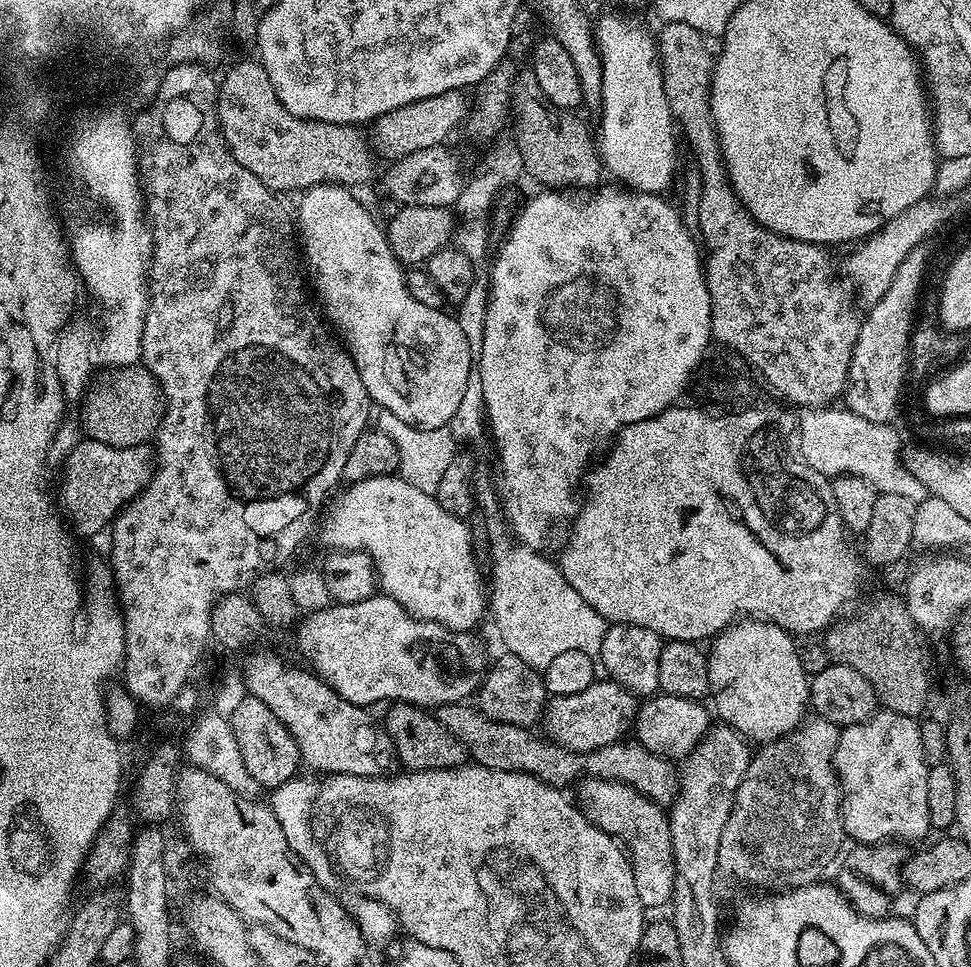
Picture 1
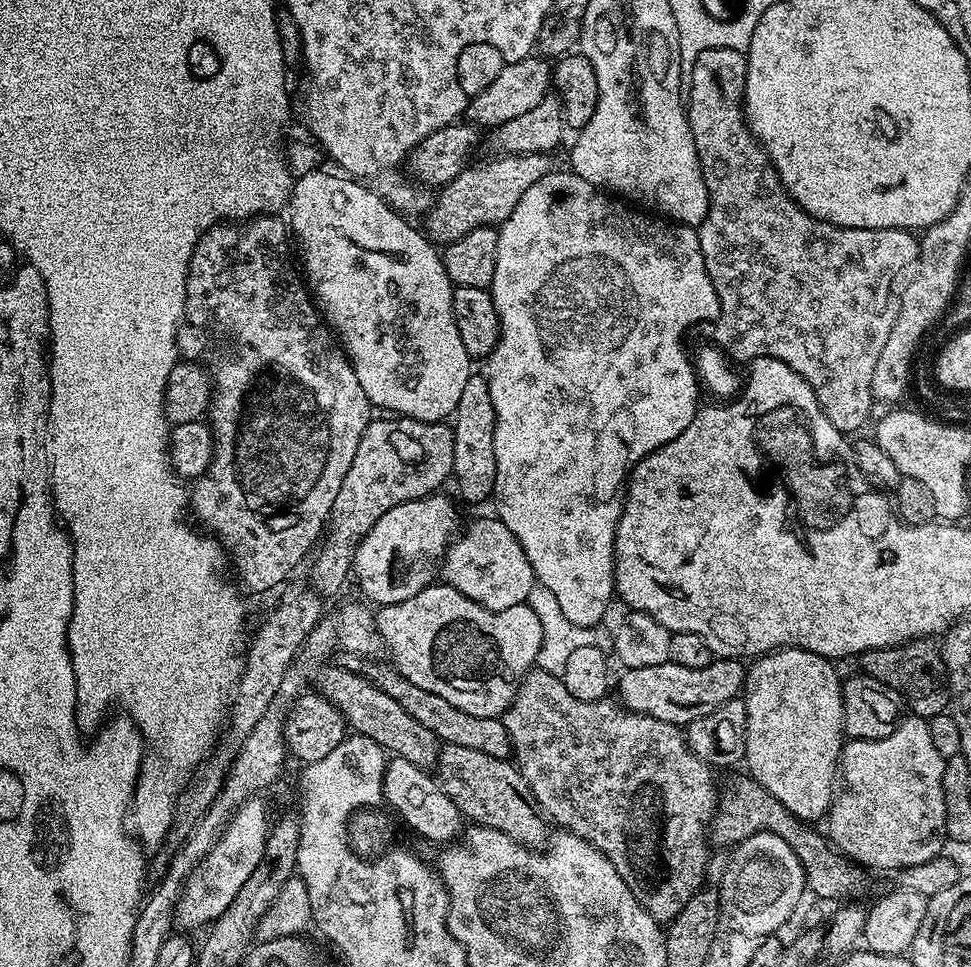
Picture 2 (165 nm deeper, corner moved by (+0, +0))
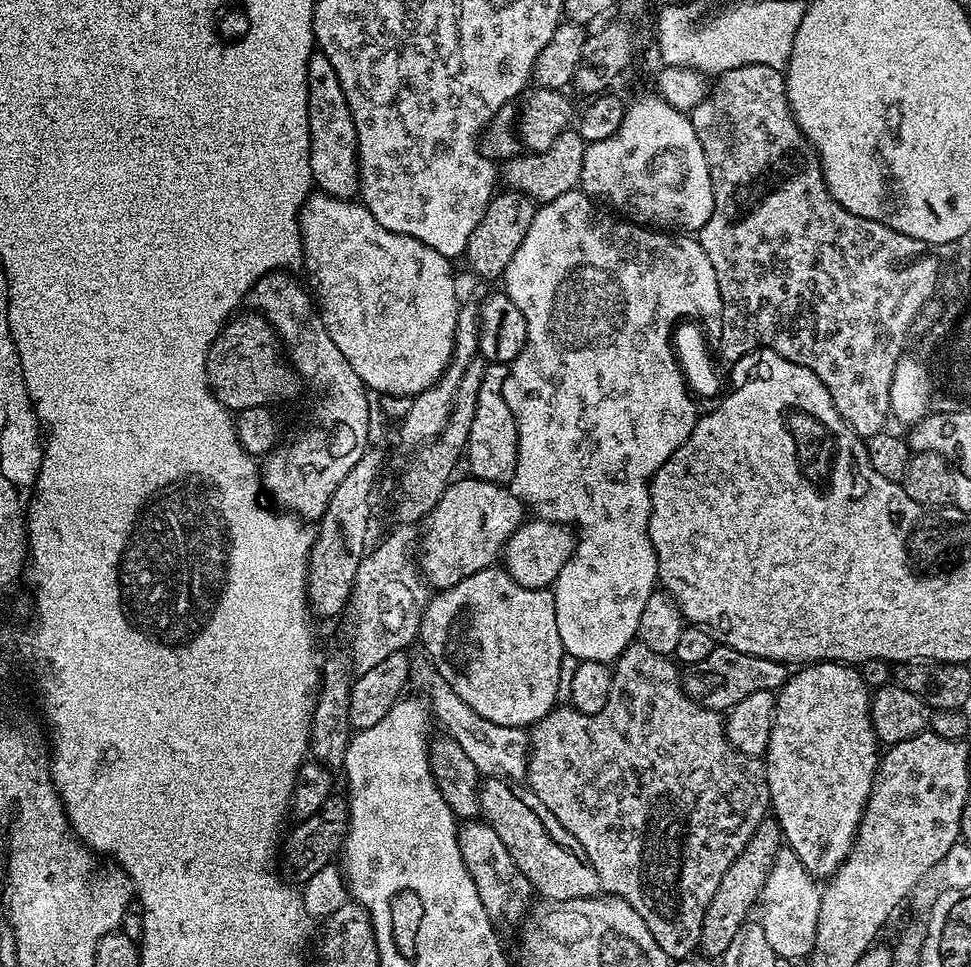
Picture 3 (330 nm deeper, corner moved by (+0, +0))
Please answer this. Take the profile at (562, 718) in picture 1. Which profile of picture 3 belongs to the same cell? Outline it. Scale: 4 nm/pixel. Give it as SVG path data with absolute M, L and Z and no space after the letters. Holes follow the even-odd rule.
M717 646L710 650L710 655L702 658L702 662L687 665L682 672L684 692L694 702L721 714L727 713L742 698L750 698L758 690L776 692L788 681L790 668L787 664L779 664L770 658L758 658L754 654L742 654L742 650L734 650Z

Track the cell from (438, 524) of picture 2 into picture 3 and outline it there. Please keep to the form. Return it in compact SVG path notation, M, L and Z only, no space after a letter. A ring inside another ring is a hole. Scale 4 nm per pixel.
M453 479L422 524L425 532L418 540L418 567L436 590L453 588L462 578L493 567L501 559L506 542L526 519L526 505L508 486L467 479Z

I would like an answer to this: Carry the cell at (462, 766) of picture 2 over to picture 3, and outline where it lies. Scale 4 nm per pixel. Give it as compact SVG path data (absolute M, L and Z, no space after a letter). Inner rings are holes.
M487 777L480 785L480 810L494 834L510 850L510 858L514 858L518 870L526 874L533 889L539 895L541 892L545 901L586 898L601 891L598 874L594 874L594 866L590 866L590 858L586 858L586 850L582 850L578 838L542 806L531 790L526 791L523 783Z

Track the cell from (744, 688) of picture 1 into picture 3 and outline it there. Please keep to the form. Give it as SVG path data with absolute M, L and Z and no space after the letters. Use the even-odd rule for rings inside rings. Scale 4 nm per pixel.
M821 662L801 667L789 675L788 681L784 683L776 692L776 713L774 722L770 730L770 742L766 753L766 767L768 770L768 785L770 786L770 798L772 799L770 808L774 813L774 818L780 824L780 831L787 847L792 848L794 854L801 859L802 864L812 877L831 878L836 875L836 871L842 866L842 862L848 857L848 851L852 848L852 843L856 840L856 831L860 825L860 819L864 813L864 807L868 804L868 799L872 793L872 784L876 781L876 767L880 764L882 755L881 745L876 739L876 731L872 729L872 719L870 718L870 689L864 684L859 671L855 667L847 664L833 664L831 662Z

